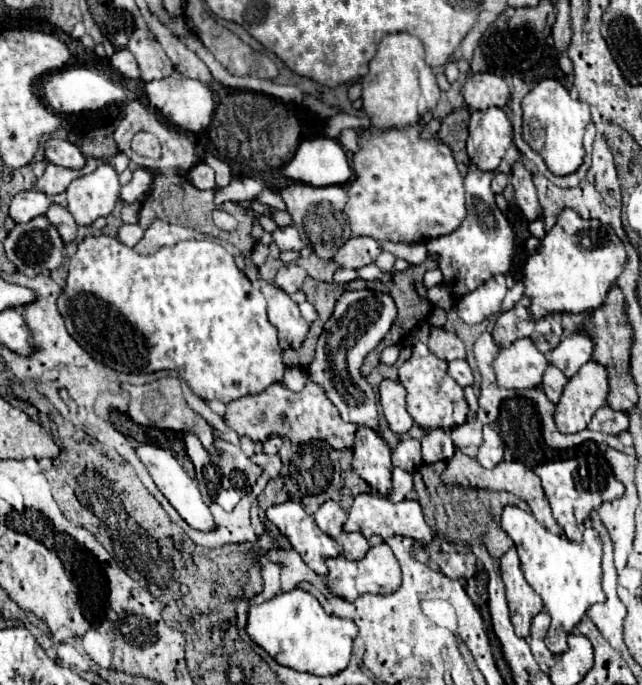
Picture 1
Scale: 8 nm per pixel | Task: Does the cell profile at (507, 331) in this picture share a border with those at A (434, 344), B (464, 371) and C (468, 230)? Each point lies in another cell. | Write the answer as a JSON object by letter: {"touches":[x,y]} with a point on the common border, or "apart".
{"A":"apart","B":"apart","C":"apart"}

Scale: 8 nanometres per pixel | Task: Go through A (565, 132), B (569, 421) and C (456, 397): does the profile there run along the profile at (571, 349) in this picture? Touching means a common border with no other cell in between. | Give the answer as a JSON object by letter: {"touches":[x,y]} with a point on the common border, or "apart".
{"A":"apart","B":{"touches":[579,367]},"C":"apart"}

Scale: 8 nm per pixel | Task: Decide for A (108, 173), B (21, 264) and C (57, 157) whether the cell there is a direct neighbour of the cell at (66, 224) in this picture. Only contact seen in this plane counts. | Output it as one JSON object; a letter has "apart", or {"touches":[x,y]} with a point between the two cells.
{"A":{"touches":[72,215]},"B":{"touches":[55,228]},"C":"apart"}

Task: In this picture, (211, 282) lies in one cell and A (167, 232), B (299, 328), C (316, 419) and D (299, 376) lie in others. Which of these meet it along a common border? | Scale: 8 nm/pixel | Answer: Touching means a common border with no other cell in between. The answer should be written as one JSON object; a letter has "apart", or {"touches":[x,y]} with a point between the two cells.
{"A":{"touches":[159,249]},"B":{"touches":[267,315]},"C":{"touches":[254,392]},"D":{"touches":[282,374]}}

